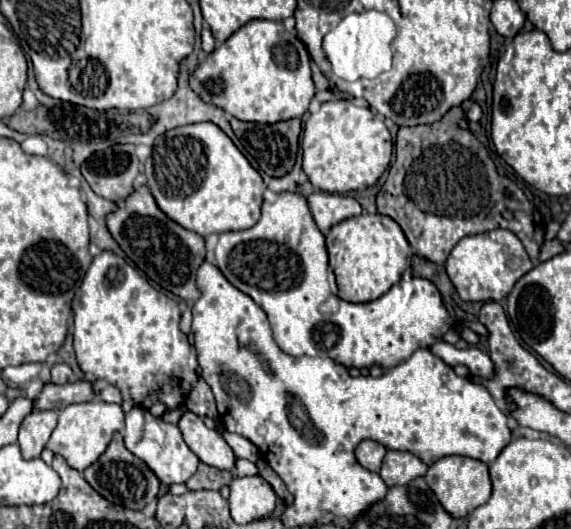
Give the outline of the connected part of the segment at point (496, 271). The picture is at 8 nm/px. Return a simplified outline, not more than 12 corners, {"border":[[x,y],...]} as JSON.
{"border":[[515,234],[461,238],[445,262],[465,302],[505,298],[533,264]]}

